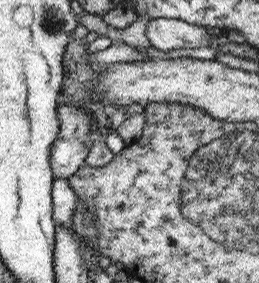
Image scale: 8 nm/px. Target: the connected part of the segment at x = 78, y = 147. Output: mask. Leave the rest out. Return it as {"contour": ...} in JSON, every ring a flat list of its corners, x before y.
{"contour":[[68,104,57,107,60,123,58,134,51,144,48,162,53,178,67,179,78,170,88,156,95,139,94,121,89,112]]}

